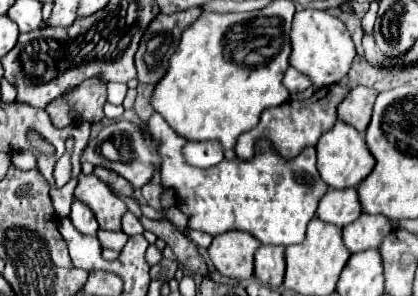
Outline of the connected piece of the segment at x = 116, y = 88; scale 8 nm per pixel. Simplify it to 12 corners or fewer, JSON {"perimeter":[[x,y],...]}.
{"perimeter":[[108,84],[108,102],[122,104],[126,84]]}

